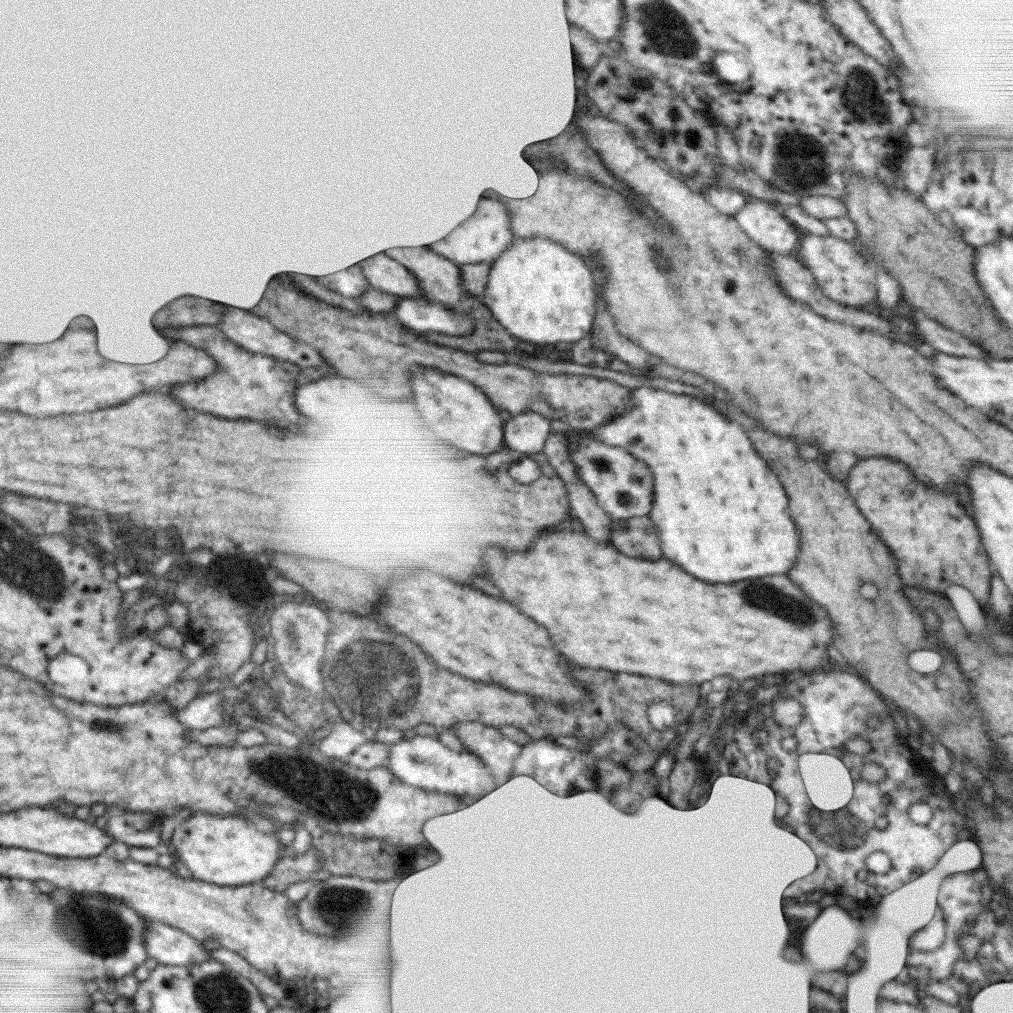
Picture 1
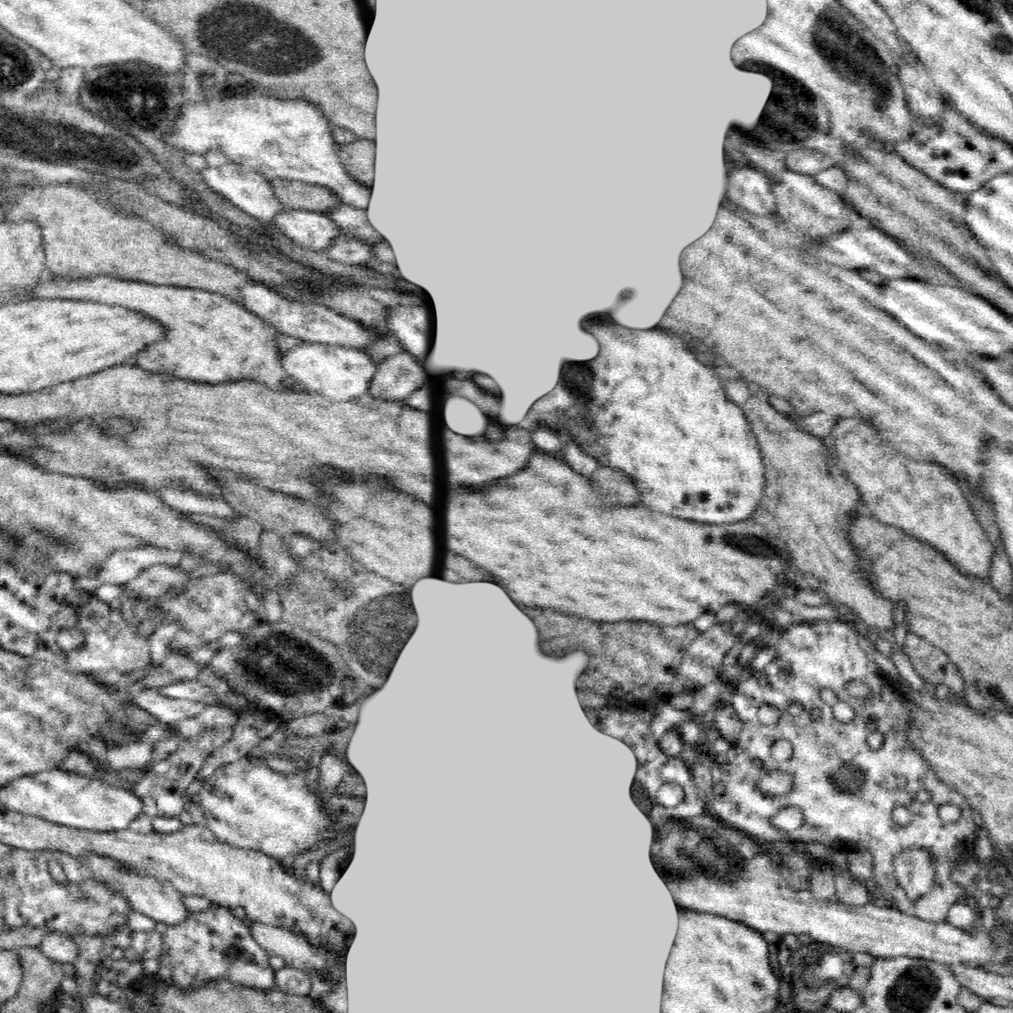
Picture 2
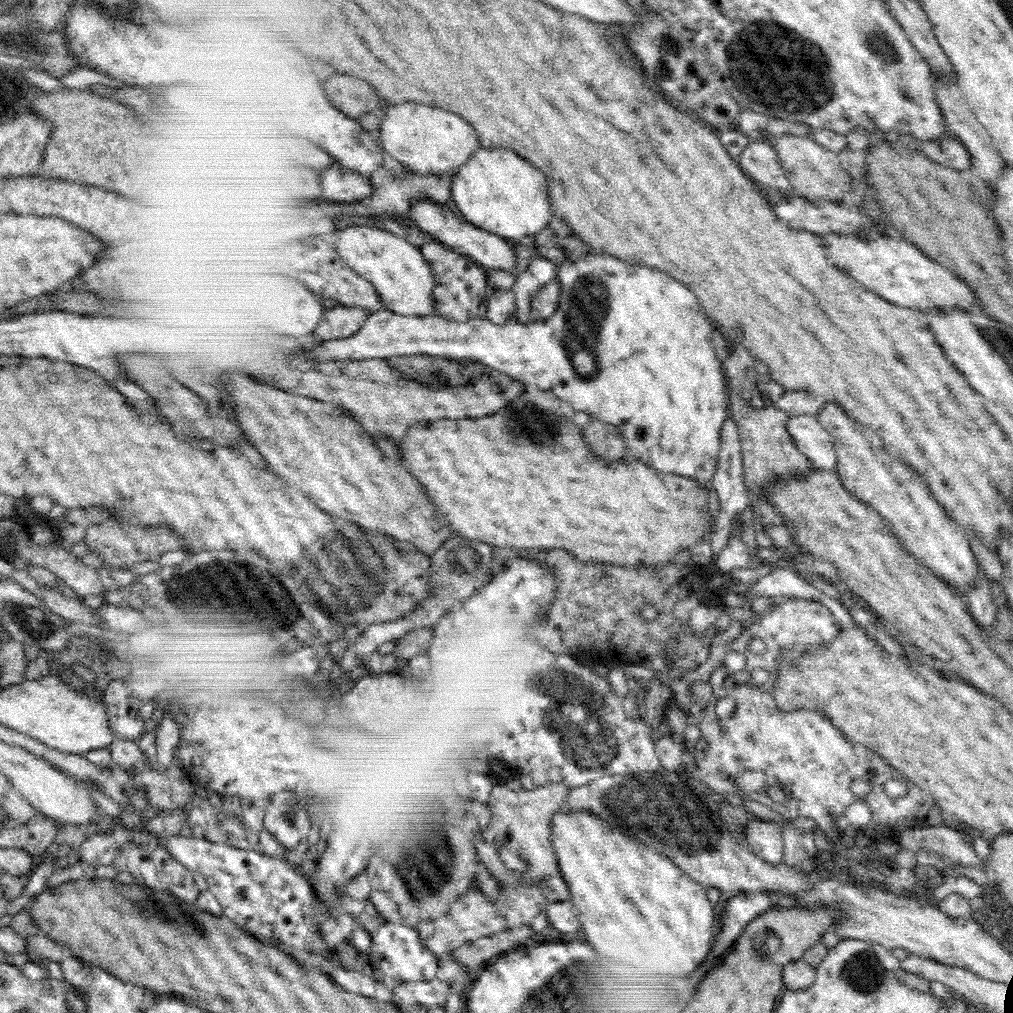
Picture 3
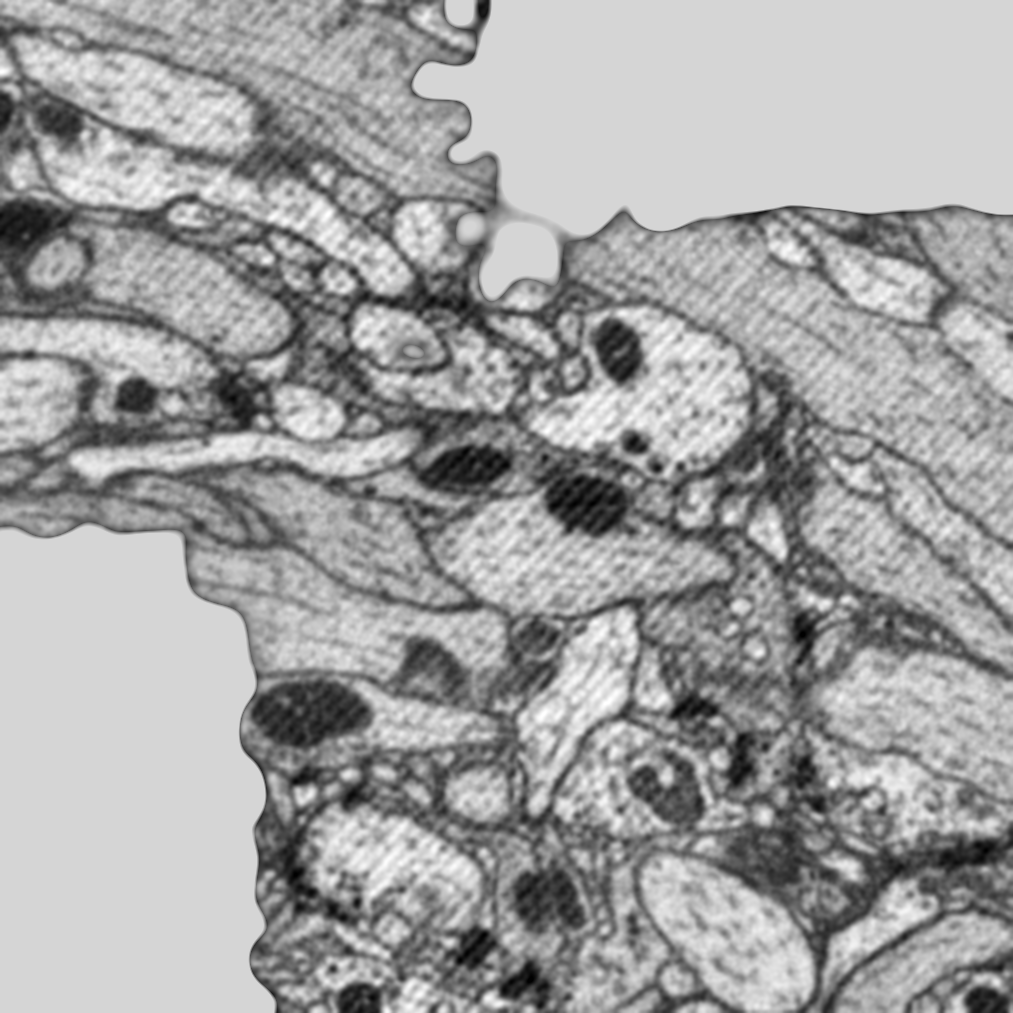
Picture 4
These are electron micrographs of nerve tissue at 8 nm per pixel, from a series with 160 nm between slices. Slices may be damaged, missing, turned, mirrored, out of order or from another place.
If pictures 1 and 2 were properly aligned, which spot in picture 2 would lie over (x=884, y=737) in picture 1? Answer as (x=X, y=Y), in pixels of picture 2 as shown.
(x=878, y=681)

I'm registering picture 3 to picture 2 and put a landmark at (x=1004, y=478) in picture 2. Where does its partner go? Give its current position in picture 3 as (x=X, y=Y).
(x=984, y=461)

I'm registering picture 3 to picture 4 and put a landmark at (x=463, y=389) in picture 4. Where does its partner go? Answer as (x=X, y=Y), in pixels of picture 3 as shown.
(x=426, y=301)

